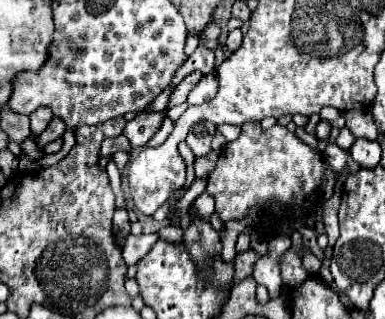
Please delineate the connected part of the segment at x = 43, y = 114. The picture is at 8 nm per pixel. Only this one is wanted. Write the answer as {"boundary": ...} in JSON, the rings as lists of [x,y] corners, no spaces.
{"boundary":[[[37,108],[31,114],[31,132],[33,132],[33,136],[39,136],[47,128],[51,118],[53,118],[53,114],[51,114],[49,108]]]}

